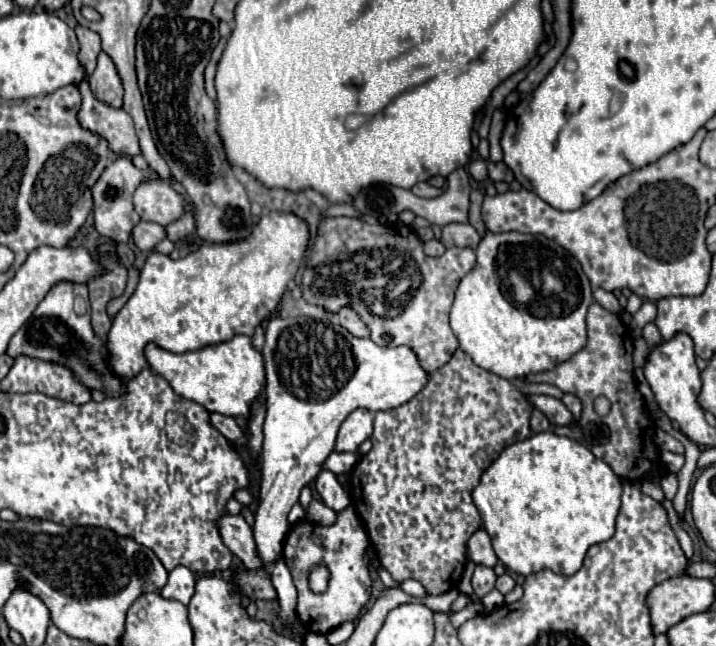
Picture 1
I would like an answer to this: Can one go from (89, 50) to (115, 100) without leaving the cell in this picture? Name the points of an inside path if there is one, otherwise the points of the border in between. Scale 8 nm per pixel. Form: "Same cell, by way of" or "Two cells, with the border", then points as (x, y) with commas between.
Two cells, with the border (87, 78), (94, 73), (94, 70), (97, 66), (97, 57), (99, 56), (99, 53), (102, 51)

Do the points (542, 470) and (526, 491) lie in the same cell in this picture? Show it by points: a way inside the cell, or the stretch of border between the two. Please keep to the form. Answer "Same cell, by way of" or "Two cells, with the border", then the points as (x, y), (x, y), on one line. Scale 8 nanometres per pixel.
Same cell, by way of (533, 481)

